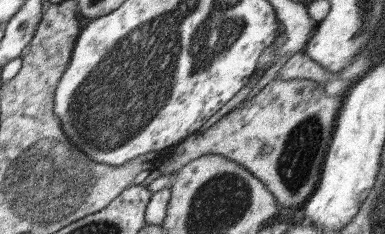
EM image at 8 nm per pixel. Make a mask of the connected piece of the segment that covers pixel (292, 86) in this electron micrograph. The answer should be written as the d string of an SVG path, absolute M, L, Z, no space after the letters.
M274 78L250 100L242 100L234 110L202 133L182 141L161 165L162 176L180 171L188 162L207 154L226 156L246 168L275 197L279 207L292 207L315 190L328 147L341 96L328 96L324 86L313 80Z

